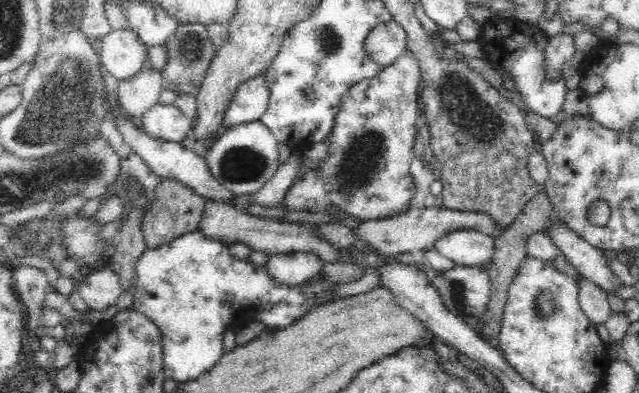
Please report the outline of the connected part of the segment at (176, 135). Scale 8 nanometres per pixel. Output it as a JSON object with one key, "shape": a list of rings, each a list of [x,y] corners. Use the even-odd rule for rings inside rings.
{"shape":[[[157,104],[142,115],[142,130],[153,139],[183,143],[190,135],[192,123],[174,104]]]}

